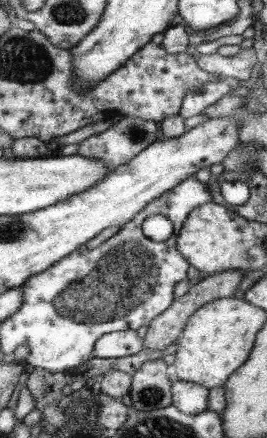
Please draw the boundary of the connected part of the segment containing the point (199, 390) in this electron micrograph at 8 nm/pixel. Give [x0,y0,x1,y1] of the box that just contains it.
[172,381,209,415]

